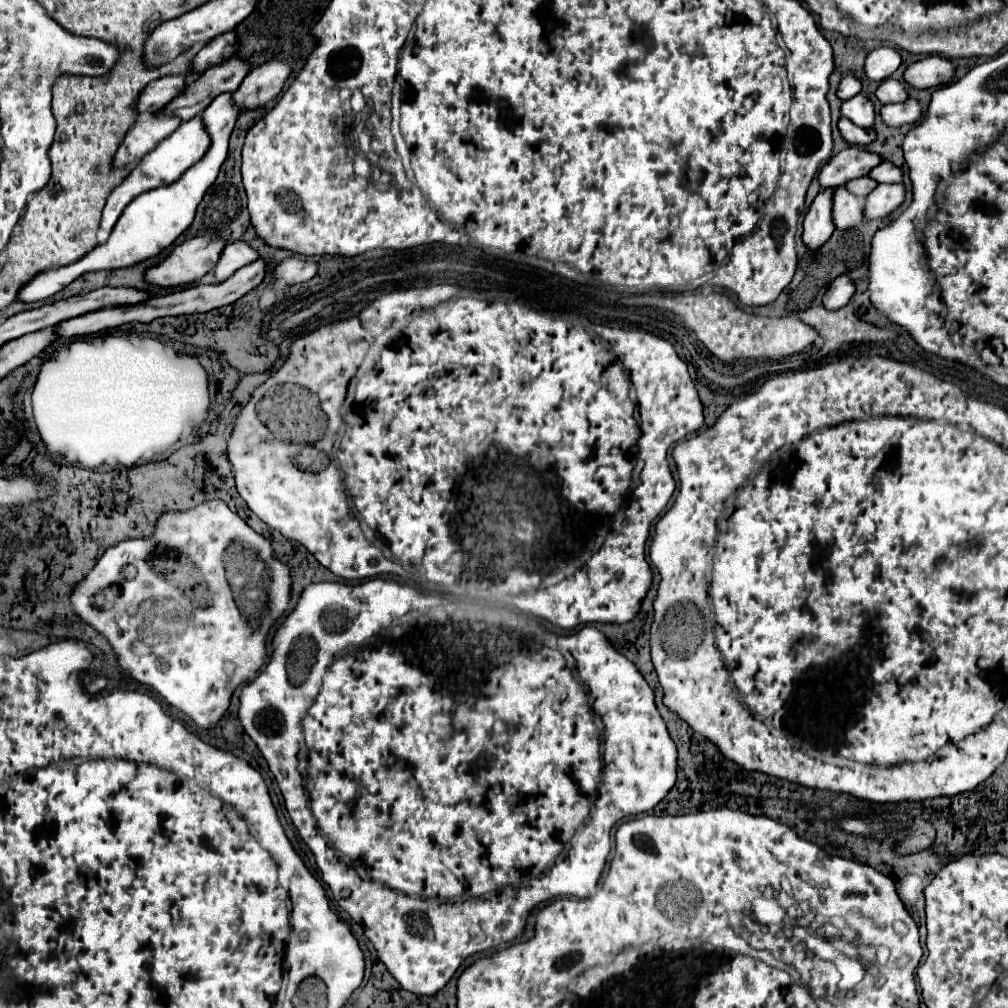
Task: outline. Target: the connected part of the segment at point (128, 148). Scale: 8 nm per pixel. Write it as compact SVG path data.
M150 114L138 116L132 130L124 136L124 142L120 144L112 166L136 164L142 156L154 150L156 144L168 138L178 126L180 120L174 116L150 116Z

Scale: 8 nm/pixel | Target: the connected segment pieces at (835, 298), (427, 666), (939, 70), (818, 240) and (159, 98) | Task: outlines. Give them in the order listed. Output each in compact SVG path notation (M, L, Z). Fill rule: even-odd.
M838 276L826 290L822 304L826 306L826 310L840 310L842 306L846 306L854 294L854 282L848 276Z
M378 578L378 580L368 580L368 582L364 582L364 584L356 584L356 586L350 586L350 584L344 584L344 582L318 582L318 584L310 584L310 586L306 586L306 588L304 588L304 590L302 590L302 596L300 596L300 600L298 600L298 604L296 604L296 608L294 608L294 610L292 610L292 612L290 612L290 614L288 614L288 616L286 616L286 618L284 618L284 622L282 622L282 626L280 626L280 628L278 628L278 630L276 630L276 634L274 634L274 638L272 638L272 646L274 646L274 650L272 650L272 656L270 656L270 660L268 660L268 664L266 664L266 666L264 666L264 670L262 670L262 672L260 672L260 674L258 674L258 676L256 676L256 678L254 678L254 680L252 680L252 682L248 682L248 684L244 684L244 688L242 688L242 692L240 692L240 710L238 710L238 718L240 718L240 722L242 722L242 726L244 726L244 730L246 730L246 734L248 734L248 736L250 736L250 738L252 738L252 740L254 740L254 742L256 742L256 746L258 746L258 748L260 748L260 752L262 752L262 756L264 756L264 758L266 758L266 762L268 762L268 766L270 766L270 770L272 770L272 774L274 774L274 776L276 776L276 782L278 782L278 786L280 786L280 790L282 790L282 796L284 796L284 802L286 802L286 810L288 810L288 814L290 814L290 818L292 818L292 824L294 824L294 826L296 826L296 830L298 830L298 834L300 834L300 836L302 836L302 840L304 840L304 842L306 842L306 846L308 846L308 848L310 848L310 850L312 850L312 854L314 854L314 858L316 858L316 864L318 864L318 868L320 868L320 870L322 870L322 880L324 880L324 882L326 882L326 884L328 884L328 888L330 888L330 890L332 890L332 896L334 896L334 900L336 900L336 902L338 902L338 904L340 904L340 906L342 906L342 908L344 908L344 910L346 910L346 912L348 912L348 914L350 914L350 916L352 916L352 920L356 920L356 922L358 922L358 924L362 924L362 926L364 926L364 934L366 934L366 936L368 936L368 938L370 938L370 942L372 942L372 944L374 944L374 948L376 948L376 952L378 952L378 960L380 960L380 962L384 962L384 966L386 966L386 968L388 968L388 972L390 972L390 974L392 974L392 976L394 976L394 978L396 978L396 980L398 980L398 982L400 982L400 986L402 986L402 988L406 988L406 990L408 990L408 992L414 992L414 994L418 994L418 996L424 996L424 994L436 994L436 992L438 992L438 990L442 990L442 988L444 988L444 986L446 986L446 984L448 984L448 982L450 982L450 978L452 978L452 976L454 976L454 974L456 974L456 970L458 970L458 968L460 968L460 966L462 966L462 964L464 964L464 960L466 960L466 958L468 958L468 956L472 956L472 954L478 954L478 952L486 952L486 950L490 950L490 948L496 948L496 946L500 946L500 944L506 944L506 942L512 942L512 940L516 940L516 938L520 938L520 936L522 936L522 934L524 934L524 930L526 930L526 924L528 924L528 916L530 916L530 912L532 912L532 910L534 910L534 908L536 908L536 906L538 906L538 904L540 904L540 902L546 902L546 900L550 900L550 898L556 898L556 896L574 896L574 898L588 898L588 896L594 896L594 894L596 894L596 886L598 886L598 878L600 878L600 874L602 874L602 868L604 868L604 864L606 864L606 858L608 858L608 852L610 852L610 830L612 830L612 826L614 826L614 824L616 824L616 822L618 822L618 820L622 820L622 818L626 818L626 816L634 816L634 814L640 814L640 812L646 812L646 810L652 810L652 808L654 808L654 806L656 806L656 804L658 804L658 802L660 802L660 800L662 800L662 798L664 798L664 796L666 796L666 794L668 794L668 792L670 792L670 790L672 790L672 786L674 786L674 784L676 784L676 760L678 760L678 750L676 750L676 744L674 744L674 740L672 740L672 738L670 738L670 734L668 734L668 728L666 728L666 722L664 722L664 720L662 720L662 716L660 716L660 712L658 712L658 708L656 708L656 704L654 704L654 690L652 690L652 688L650 688L650 686L648 686L648 682L646 682L646 680L644 680L644 676L642 676L642 674L640 674L640 670L638 670L638 668L636 668L636 666L634 666L634 664L632 664L632 662L630 662L630 660L628 660L628 658L626 658L626 656L624 656L624 654L620 654L620 652L618 652L618 650L616 650L616 648L614 648L614 646L612 646L612 642L610 642L610 640L608 640L608 638L606 638L606 636L604 636L604 634L602 634L602 632L600 632L600 630L596 630L596 628L594 628L594 626L584 626L584 628L580 628L580 630L578 630L578 632L576 632L576 634L570 634L570 636L562 636L562 638L560 638L560 648L568 648L568 652L570 652L570 654L572 654L572 656L574 656L574 660L576 660L576 670L578 670L578 674L580 674L580 678L582 678L582 680L584 680L584 682L586 682L586 684L588 684L588 686L590 686L590 694L592 694L592 698L594 698L594 708L596 708L596 712L598 712L598 714L600 714L600 716L602 716L602 722L604 722L604 756L602 756L602 754L600 754L600 746L601 746L601 744L602 744L602 742L601 742L601 732L600 732L600 730L598 730L598 728L596 728L596 720L594 720L594 714L592 714L592 706L590 706L590 698L588 698L588 686L584 686L584 682L578 682L578 680L580 680L580 678L576 678L576 670L572 670L572 668L570 668L570 666L568 666L568 664L566 664L566 658L564 658L564 656L562 656L562 654L560 654L560 652L558 652L558 650L556 650L556 648L548 648L548 646L542 646L542 644L534 644L534 642L532 642L532 638L526 638L526 636L536 636L536 634L542 634L542 632L546 632L546 630L544 630L544 628L540 628L540 626L538 626L538 622L536 622L536 620L532 620L532 618L530 618L530 616L524 616L524 614L522 614L522 612L514 612L514 610L510 610L510 608L490 608L490 606L480 606L480 604L470 604L470 602L464 602L464 600L456 600L456 598L448 598L448 596L446 596L446 598L444 598L444 596L434 596L434 594L430 594L430 602L428 602L428 594L422 594L422 592L414 592L414 590L418 590L418 588L414 588L414 586L408 586L408 584L398 584L398 582L394 582L394 580L388 580L388 578ZM434 598L438 598L438 604L440 604L440 606L438 606L438 608L442 608L442 612L444 612L444 616L446 616L446 618L444 618L444 622L436 622L436 618L430 618L430 616L424 616L424 626L416 626L416 628L412 628L412 630L408 630L408 632L404 632L404 634L402 634L402 636L400 636L400 638L398 638L398 636L396 636L396 638L394 638L394 636L392 636L392 632L388 632L388 634L386 634L386 636L380 636L380 634L378 634L378 632L380 632L380 630L384 630L384 628L388 628L388 626L390 626L390 622L392 622L392 620L394 620L394 618L396 618L396 616L402 616L402 614L406 614L406 612L412 612L412 610L422 610L422 608L428 608L428 606L430 606L430 604L434 604ZM316 676L320 676L320 678L322 678L322 682L320 682L320 690L318 690L318 694L316 694L316 698L314 698L314 702L312 702L312 706L304 706L304 704L302 704L302 692L304 692L304 686L310 686L310 684L312 684L312 682L314 682L314 678L316 678ZM302 740L304 740L304 744L306 744L306 748L308 748L308 752L310 752L310 754L308 754L308 756L306 756L306 782L304 782L304 784L302 784L302 778L300 778L300 774L298 774L298 770L296 770L296 766L298 766L298 760L296 760L296 754L298 754L298 748L300 748L300 742L302 742ZM602 758L604 758L604 780L602 780L602 786L600 786L600 798L598 798L598 802L596 802L596 806L594 806L594 808L592 808L592 812L590 812L590 816L588 816L588 810L590 810L590 806L592 806L592 802L594 802L594 800L596 800L596 793L597 793L597 788L598 788L598 786L599 786L599 784L600 784L600 782L601 782L601 774L602 774L602 768L603 768L603 761L602 761ZM374 810L382 810L382 812L386 812L386 810L392 810L392 816L390 816L390 818L394 818L394 820L392 820L392 822L388 822L388 820L386 820L386 818L384 818L384 816L378 816L378 814L374 814ZM570 840L572 840L572 850L570 850L570 852L568 852L568 856L566 856L566 858L564 858L564 856L562 856L562 858L560 858L560 854L562 854L562 852L564 852L564 848L566 848L566 844L568 844L568 842L570 842ZM336 850L338 850L338 852L340 852L340 854L342 854L342 856L346 856L346 858L350 858L350 860L352 860L352 862L360 862L360 864L364 864L364 866L366 866L366 872L368 872L368 880L364 880L364 878L360 878L360 876L358 876L358 874L356 874L356 872L354 872L354 868L346 868L346 866L344 866L344 864L342 864L342 862L338 862L338 860L336 860Z
M928 56L924 60L910 64L904 70L904 80L918 90L948 84L952 76L954 76L954 66L948 58L942 56Z
M832 188L822 190L816 200L812 202L806 218L804 218L804 232L802 242L808 252L816 252L834 232L832 222Z
M164 76L160 80L150 82L140 92L140 102L136 104L136 112L158 112L162 110L172 98L182 94L186 88L186 80L182 76Z

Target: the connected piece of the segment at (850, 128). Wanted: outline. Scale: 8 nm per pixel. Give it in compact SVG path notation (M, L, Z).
M840 118L838 128L840 128L842 138L844 138L850 146L868 146L868 144L874 142L874 138L876 138L876 132L874 132L872 128L866 128L866 130L864 130L864 128L852 124L848 118Z

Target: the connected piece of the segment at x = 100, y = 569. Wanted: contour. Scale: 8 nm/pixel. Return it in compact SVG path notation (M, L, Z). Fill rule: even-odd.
M210 500L186 512L166 512L160 516L156 534L150 540L124 540L108 548L94 570L80 584L76 584L70 602L80 620L94 626L114 646L122 672L152 686L162 698L168 700L168 704L188 714L200 728L212 728L228 710L234 688L254 676L256 668L265 663L269 628L286 610L290 600L292 580L288 576L288 566L272 556L272 546L266 538L256 534L226 506L226 502ZM174 554L180 554L176 558L188 558L192 566L196 566L194 578L188 576L188 568L182 568L176 562L156 562L156 558ZM256 566L260 566L260 586L256 586Z

